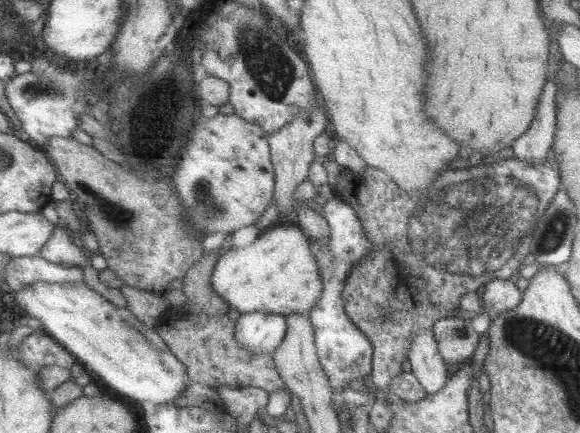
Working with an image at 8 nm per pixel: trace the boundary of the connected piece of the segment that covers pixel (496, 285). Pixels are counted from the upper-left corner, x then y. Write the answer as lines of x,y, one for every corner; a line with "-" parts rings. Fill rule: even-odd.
491,279
485,284
483,294
482,313
489,318
511,310
519,304
522,292
515,287
513,279

